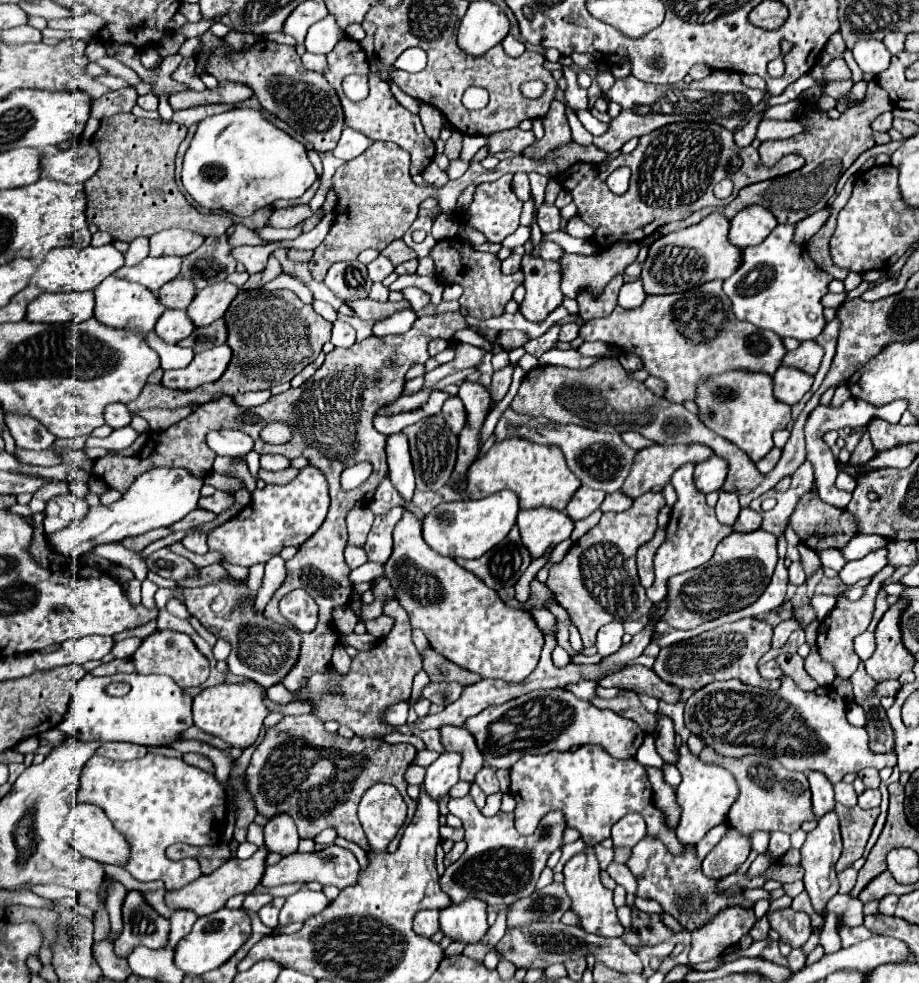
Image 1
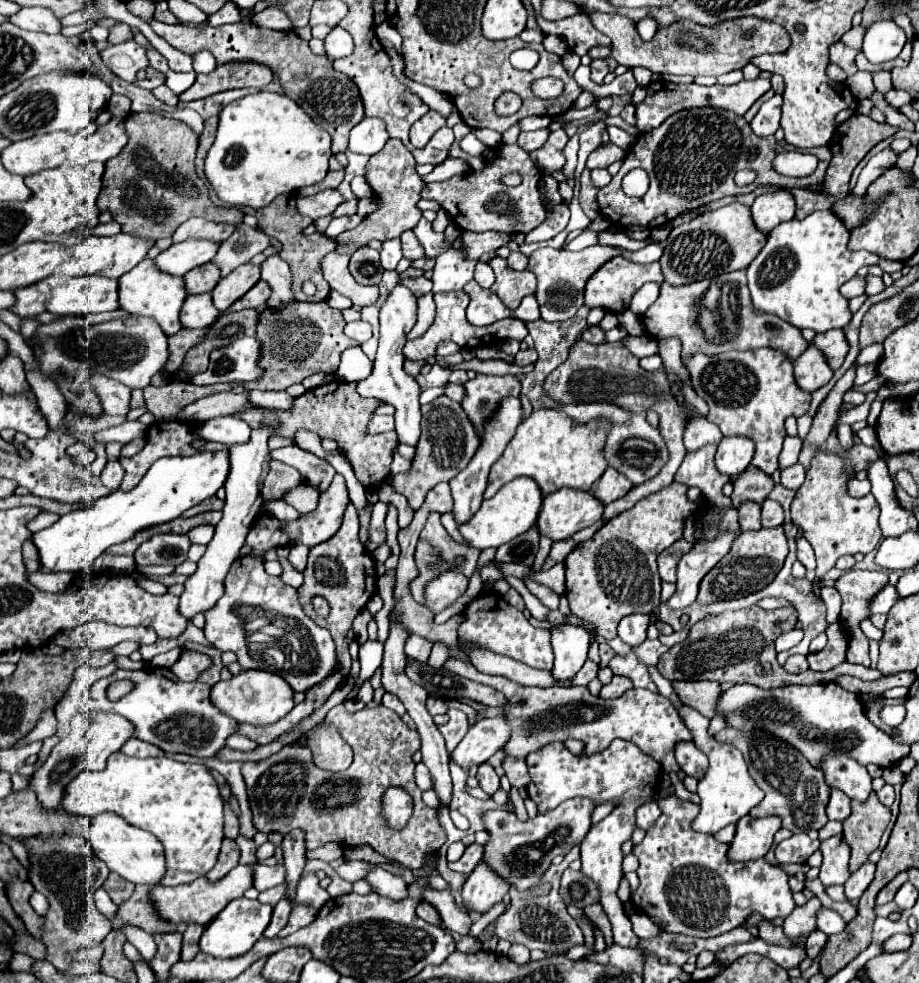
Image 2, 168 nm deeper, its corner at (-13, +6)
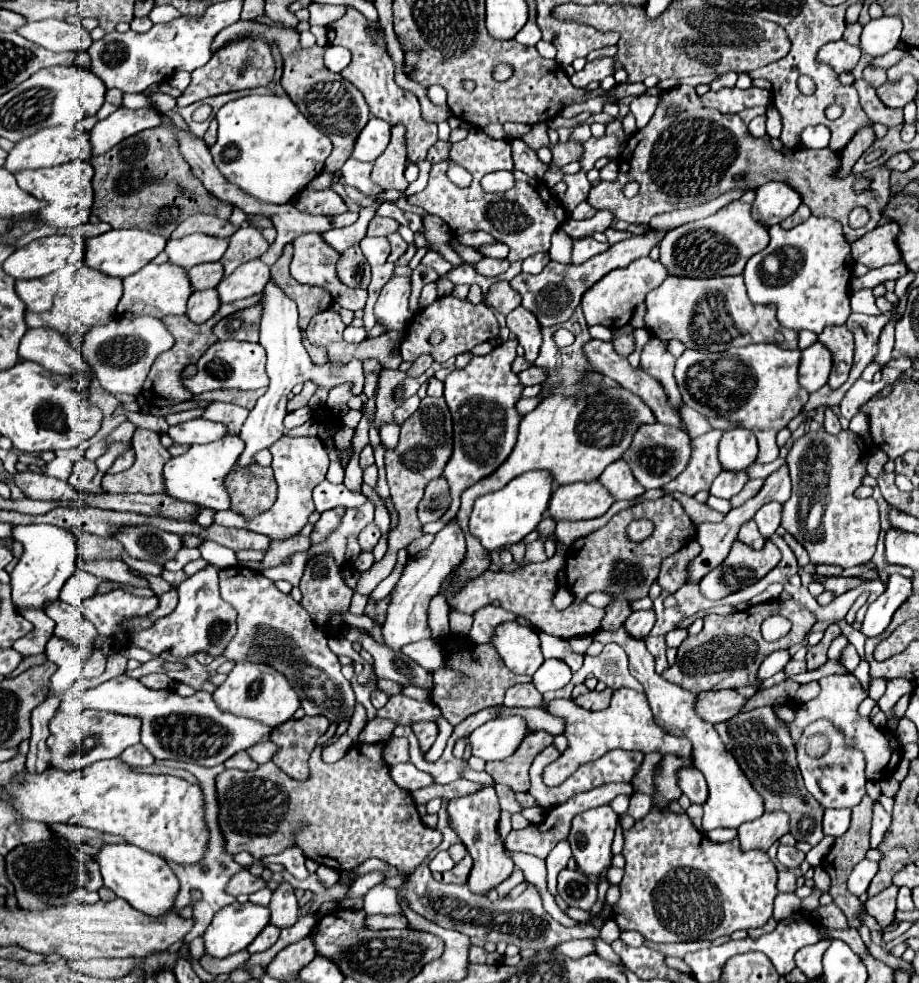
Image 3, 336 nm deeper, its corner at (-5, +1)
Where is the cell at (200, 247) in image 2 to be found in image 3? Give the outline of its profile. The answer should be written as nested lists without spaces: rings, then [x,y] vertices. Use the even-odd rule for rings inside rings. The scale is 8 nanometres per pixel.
[[[194,233],[182,239],[170,239],[164,251],[168,253],[168,263],[182,269],[190,269],[200,263],[220,261],[226,247],[228,247],[228,239]]]

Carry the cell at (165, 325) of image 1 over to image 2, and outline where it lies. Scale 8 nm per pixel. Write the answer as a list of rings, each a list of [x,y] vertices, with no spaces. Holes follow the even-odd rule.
[[[190,294],[182,306],[180,322],[184,328],[206,328],[214,324],[220,312],[212,304],[212,294]]]

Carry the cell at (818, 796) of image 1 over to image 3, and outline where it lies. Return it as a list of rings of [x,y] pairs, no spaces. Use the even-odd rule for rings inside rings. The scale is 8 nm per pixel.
[[[826,809],[824,811],[824,833],[840,837],[850,825],[850,809]]]

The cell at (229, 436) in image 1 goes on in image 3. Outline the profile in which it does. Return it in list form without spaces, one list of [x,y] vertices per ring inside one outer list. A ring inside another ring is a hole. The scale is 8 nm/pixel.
[[[198,417],[170,427],[168,435],[174,439],[174,443],[180,443],[180,445],[200,445],[200,443],[212,443],[212,441],[224,439],[228,435],[228,427],[222,423],[214,423],[204,417]]]

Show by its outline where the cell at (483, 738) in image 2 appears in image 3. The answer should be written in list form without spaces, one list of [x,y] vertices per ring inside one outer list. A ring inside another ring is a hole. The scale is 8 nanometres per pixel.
[[[522,717],[492,719],[468,735],[470,751],[484,761],[500,761],[516,751],[524,735],[526,721]]]

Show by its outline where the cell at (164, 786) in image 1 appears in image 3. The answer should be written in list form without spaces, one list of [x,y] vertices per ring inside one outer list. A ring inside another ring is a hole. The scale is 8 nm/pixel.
[[[120,757],[98,761],[86,769],[80,771],[56,771],[46,769],[44,773],[26,775],[24,783],[10,783],[4,797],[12,795],[16,813],[26,819],[34,819],[40,823],[70,823],[70,825],[82,825],[90,829],[98,829],[110,835],[124,837],[128,843],[138,845],[154,855],[160,855],[166,861],[178,863],[178,865],[198,865],[202,863],[206,849],[208,849],[208,827],[204,819],[204,795],[198,785],[192,785],[180,777],[172,775],[152,775],[152,773],[140,773],[134,771],[128,763],[124,763]]]

